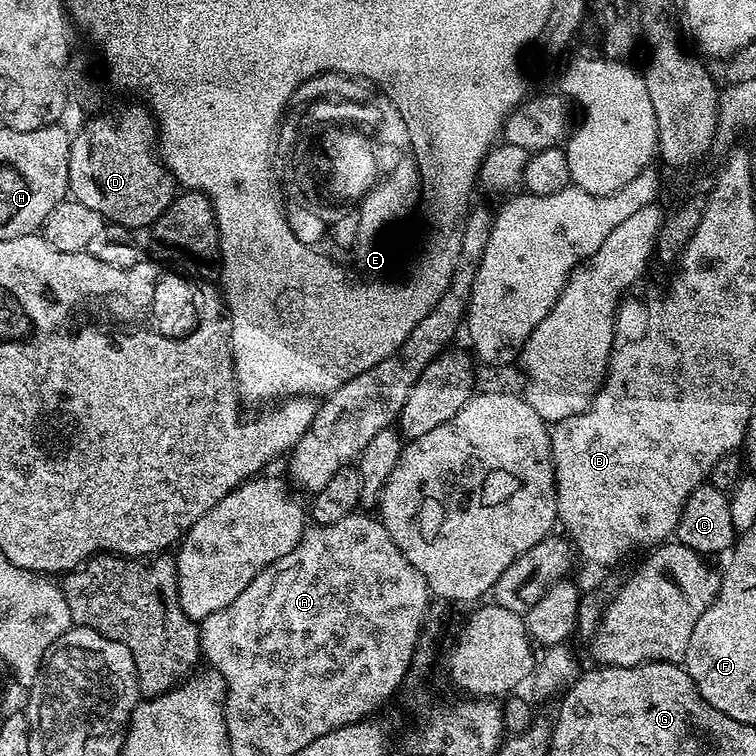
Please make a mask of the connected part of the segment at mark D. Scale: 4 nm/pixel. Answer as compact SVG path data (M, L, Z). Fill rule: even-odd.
M136 103L126 105L117 116L93 115L84 124L82 131L72 136L68 190L71 199L82 202L82 206L90 206L97 217L133 230L141 230L147 229L167 210L172 199L178 195L178 185L160 159L156 117L143 103Z

